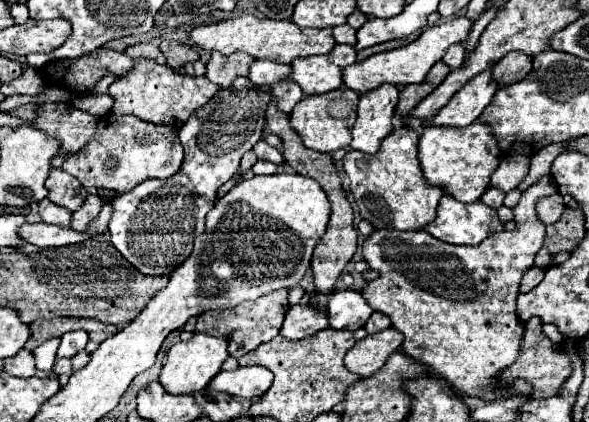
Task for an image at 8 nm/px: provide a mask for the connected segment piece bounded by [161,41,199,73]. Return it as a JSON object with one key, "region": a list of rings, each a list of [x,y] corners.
{"region":[[[177,41],[163,45],[163,47],[161,47],[161,51],[163,51],[165,59],[167,59],[167,65],[169,65],[171,69],[179,71],[179,73],[183,71],[183,67],[185,67],[187,63],[191,63],[191,61],[197,61],[197,59],[199,59],[199,53],[197,53],[195,49],[191,49],[189,45],[177,43]]]}

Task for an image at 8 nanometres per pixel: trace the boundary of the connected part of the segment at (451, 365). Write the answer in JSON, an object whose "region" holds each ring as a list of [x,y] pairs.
{"region":[[[551,175],[541,177],[521,193],[519,203],[513,207],[517,229],[497,231],[477,247],[449,245],[431,237],[427,231],[397,231],[391,227],[375,229],[363,241],[363,261],[371,271],[379,273],[377,279],[367,281],[361,291],[363,297],[373,311],[385,313],[391,319],[393,327],[403,333],[403,351],[409,357],[429,365],[459,393],[469,393],[485,401],[509,397],[507,391],[497,389],[495,373],[509,367],[519,353],[523,325],[515,313],[515,299],[519,295],[521,277],[527,269],[533,267],[533,259],[541,249],[545,237],[545,225],[537,221],[535,205],[539,199],[553,193],[557,193],[557,185],[553,185]]]}

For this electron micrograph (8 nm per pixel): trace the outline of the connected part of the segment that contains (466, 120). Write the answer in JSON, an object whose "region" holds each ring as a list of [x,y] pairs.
{"region":[[[489,67],[483,73],[475,75],[469,83],[465,83],[465,87],[459,89],[459,93],[455,93],[443,109],[439,109],[437,117],[425,121],[423,127],[455,127],[455,129],[467,127],[491,103],[495,91],[497,85],[491,79],[491,67]]]}

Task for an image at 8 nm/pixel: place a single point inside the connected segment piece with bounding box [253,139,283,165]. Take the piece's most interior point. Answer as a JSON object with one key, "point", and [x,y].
{"point":[263,151]}

